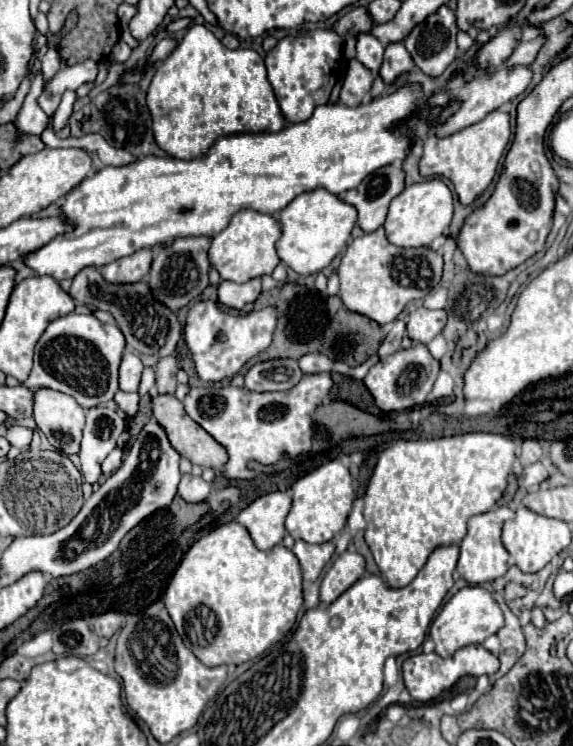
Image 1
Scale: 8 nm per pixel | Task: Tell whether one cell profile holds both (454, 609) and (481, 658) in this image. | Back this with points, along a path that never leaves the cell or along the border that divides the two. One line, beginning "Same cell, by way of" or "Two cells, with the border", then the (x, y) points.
Two cells, with the border (435, 652), (440, 657), (447, 659), (452, 657), (458, 649), (466, 647), (466, 645), (482, 644)

